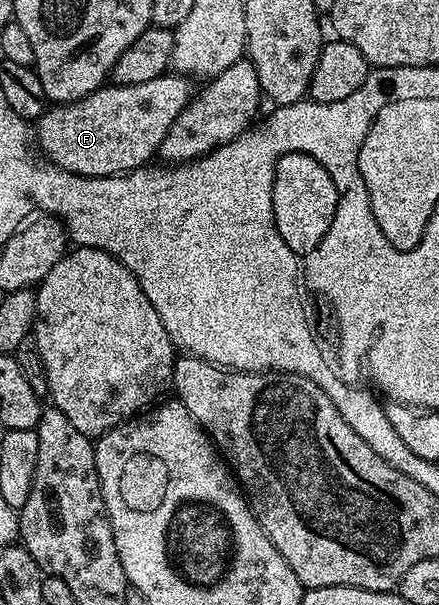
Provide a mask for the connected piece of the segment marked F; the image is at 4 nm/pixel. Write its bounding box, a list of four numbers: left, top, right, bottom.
[37,72,192,178]

